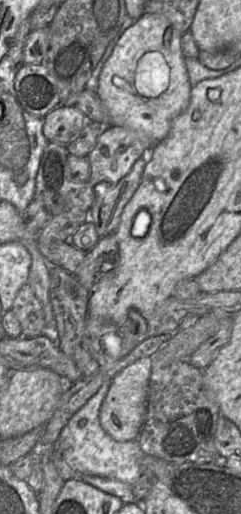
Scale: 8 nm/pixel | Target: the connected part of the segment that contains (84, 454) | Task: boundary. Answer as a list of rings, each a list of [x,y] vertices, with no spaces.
[[[106,379],[97,392],[70,418],[60,432],[56,450],[79,475],[98,475],[133,484],[145,471],[146,454],[138,440],[118,441],[102,428],[99,412],[110,383],[111,379]]]

